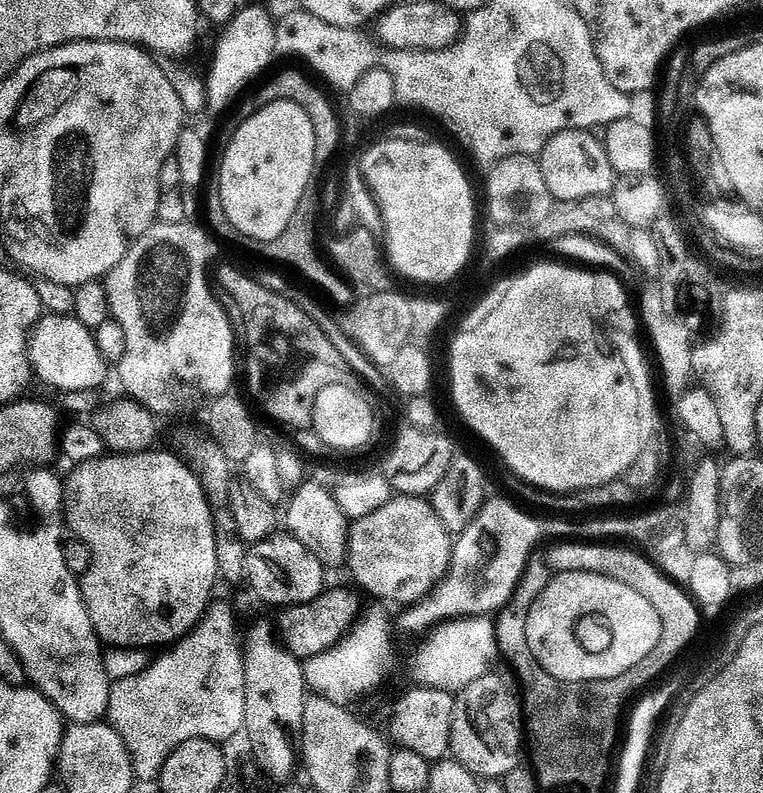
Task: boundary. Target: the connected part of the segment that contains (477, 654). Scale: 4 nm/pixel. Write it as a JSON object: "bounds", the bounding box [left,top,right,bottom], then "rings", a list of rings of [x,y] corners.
{"bounds":[416,615,498,686],"rings":[[[485,615],[446,620],[432,628],[427,633],[426,640],[428,649],[420,648],[416,652],[419,683],[424,686],[444,686],[447,680],[456,680],[459,676],[468,678],[476,673],[487,673],[491,669],[488,667],[491,666],[492,659],[497,659],[498,656],[496,626]]]}

